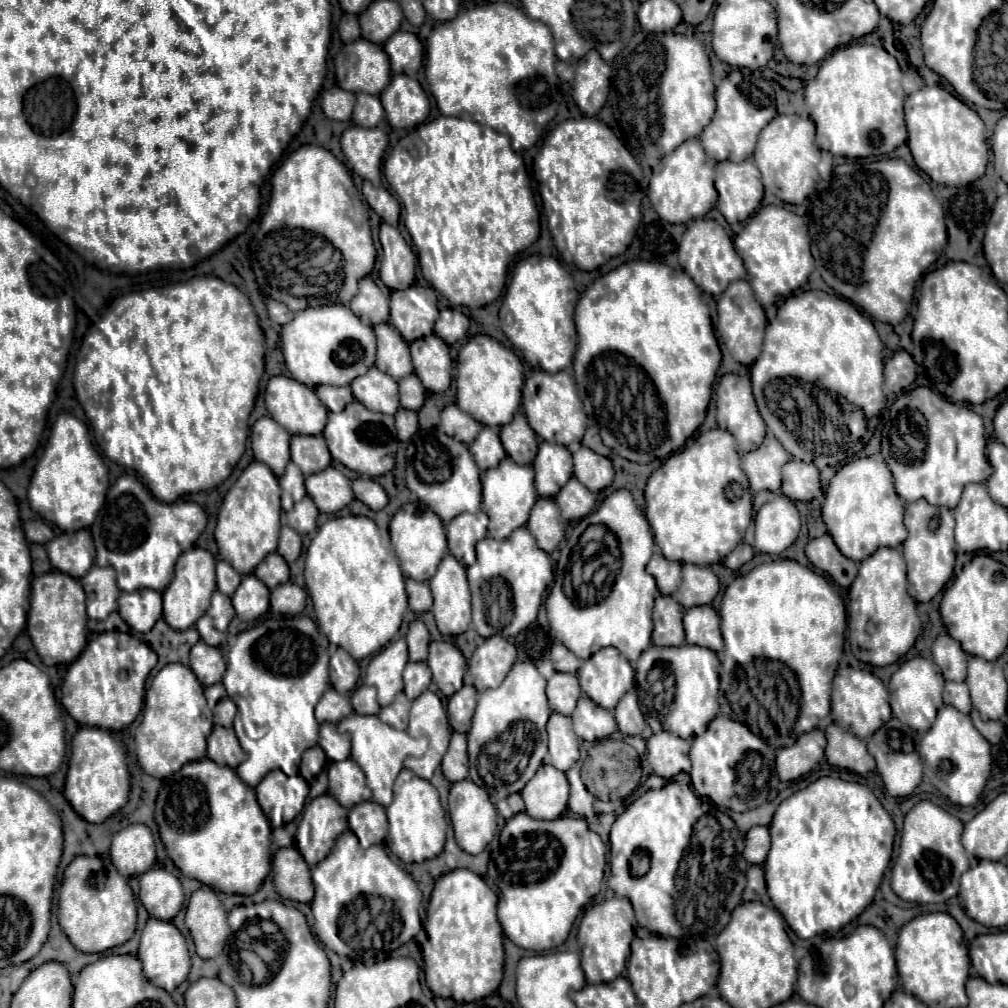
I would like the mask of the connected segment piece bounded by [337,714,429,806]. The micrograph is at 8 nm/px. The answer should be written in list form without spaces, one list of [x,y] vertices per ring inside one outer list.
[[[351,714],[337,724],[339,732],[347,732],[351,736],[351,760],[365,774],[365,784],[373,792],[373,800],[381,806],[389,806],[393,800],[393,782],[403,768],[403,760],[407,756],[423,756],[425,748],[429,746],[427,740],[411,738],[407,732],[395,730],[389,724],[383,724],[377,716],[361,716]]]

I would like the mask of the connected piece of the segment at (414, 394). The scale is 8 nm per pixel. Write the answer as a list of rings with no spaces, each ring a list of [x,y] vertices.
[[[415,374],[407,376],[405,380],[399,380],[399,398],[403,408],[419,410],[425,404],[425,396],[427,396],[427,390],[423,388],[421,380],[417,380]]]

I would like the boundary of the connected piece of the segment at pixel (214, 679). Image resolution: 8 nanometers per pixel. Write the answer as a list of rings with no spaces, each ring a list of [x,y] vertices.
[[[199,640],[191,648],[191,670],[203,686],[213,686],[223,680],[225,674],[225,658],[219,648],[205,644]]]

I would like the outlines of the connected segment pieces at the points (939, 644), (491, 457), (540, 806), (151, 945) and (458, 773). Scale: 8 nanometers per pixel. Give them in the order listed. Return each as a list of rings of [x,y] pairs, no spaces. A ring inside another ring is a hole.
[[[939,634],[931,650],[933,650],[933,660],[941,668],[945,680],[953,682],[965,680],[969,656],[961,648],[961,644],[957,644],[957,640],[953,640],[949,634]]]
[[[483,426],[477,440],[469,446],[477,466],[481,468],[481,472],[489,470],[489,468],[497,468],[497,464],[507,456],[499,438],[499,430],[497,428],[489,428]]]
[[[543,764],[533,780],[521,790],[527,814],[537,820],[555,820],[567,810],[569,782],[563,772],[551,764]]]
[[[157,918],[147,920],[147,926],[141,934],[141,946],[139,946],[137,956],[143,962],[143,972],[147,980],[159,988],[165,988],[167,992],[173,992],[181,982],[185,982],[191,968],[191,958],[189,958],[185,936],[171,922],[163,922]]]
[[[453,732],[451,744],[443,756],[441,770],[449,782],[465,780],[469,776],[469,758],[467,758],[467,736]]]

